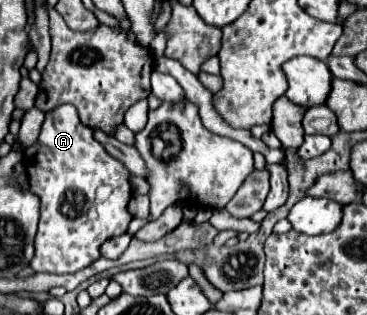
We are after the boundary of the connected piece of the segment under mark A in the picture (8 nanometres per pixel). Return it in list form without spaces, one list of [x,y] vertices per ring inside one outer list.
[[[66,104],[46,114],[42,132],[38,140],[24,150],[22,162],[26,166],[30,190],[40,198],[40,222],[34,242],[36,252],[34,258],[30,260],[30,268],[34,272],[52,272],[52,274],[78,272],[100,258],[98,250],[104,244],[104,240],[126,232],[132,220],[132,214],[128,212],[128,202],[132,198],[132,186],[130,186],[132,174],[122,162],[110,156],[104,150],[104,146],[94,138],[94,132],[80,122],[74,106]]]

